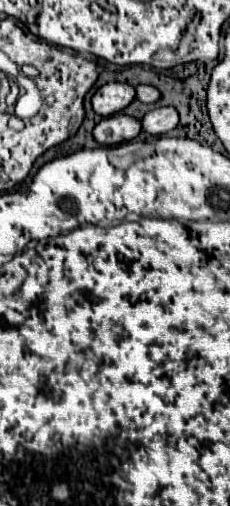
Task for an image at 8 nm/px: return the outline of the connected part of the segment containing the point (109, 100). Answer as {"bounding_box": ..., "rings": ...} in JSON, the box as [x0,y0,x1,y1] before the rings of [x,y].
{"bounding_box":[92,82,134,116],"rings":[[[110,82],[98,88],[98,92],[92,96],[92,108],[100,116],[112,116],[120,110],[124,110],[128,104],[134,102],[134,88],[130,84],[122,82]]]}

